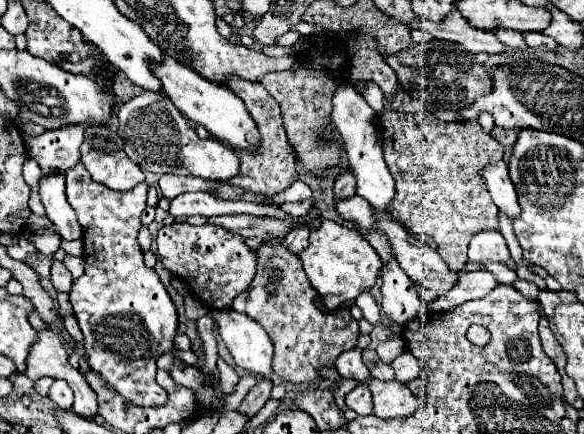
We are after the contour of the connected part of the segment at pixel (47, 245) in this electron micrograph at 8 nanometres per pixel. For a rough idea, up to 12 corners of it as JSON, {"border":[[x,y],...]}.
{"border":[[53,230],[27,238],[35,242],[41,254],[53,260],[61,244]]}

